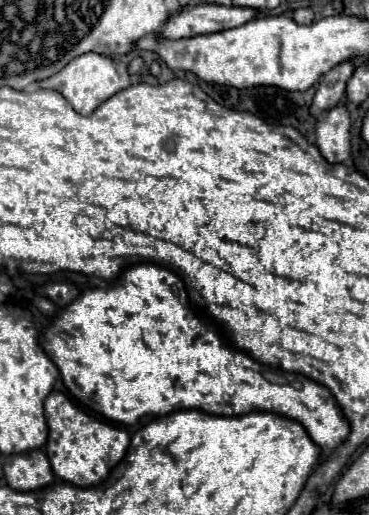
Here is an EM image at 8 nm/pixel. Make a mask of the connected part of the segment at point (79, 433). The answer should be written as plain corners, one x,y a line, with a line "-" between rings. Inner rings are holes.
52,391
44,401
44,413
48,421
48,441
46,455
50,459
52,471
58,479
68,481
78,487
92,487
102,483
108,473
118,465
130,445
130,433
120,427
102,423
86,413
82,413
64,393

